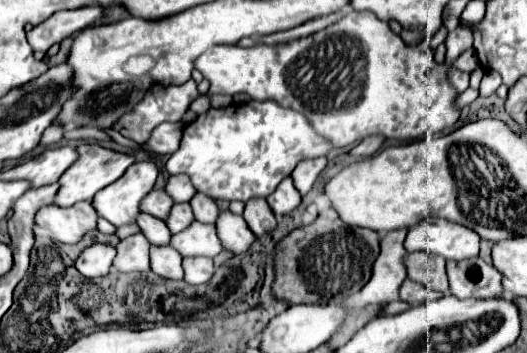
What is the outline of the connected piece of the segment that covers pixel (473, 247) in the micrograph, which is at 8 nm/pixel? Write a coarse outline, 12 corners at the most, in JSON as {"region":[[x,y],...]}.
{"region":[[427,217],[409,229],[407,253],[461,261],[479,255],[479,235]]}

